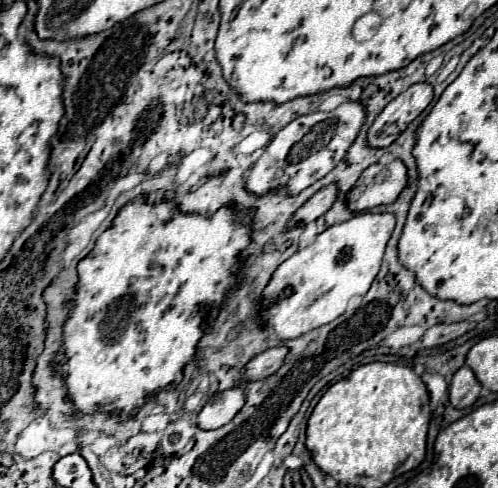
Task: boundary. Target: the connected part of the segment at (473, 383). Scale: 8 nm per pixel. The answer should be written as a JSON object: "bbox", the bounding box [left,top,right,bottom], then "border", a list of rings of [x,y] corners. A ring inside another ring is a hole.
{"bbox":[449,366,481,410],"border":[[[461,366],[449,384],[449,402],[455,408],[463,410],[475,404],[475,400],[479,398],[479,392],[481,392],[481,384],[475,378],[473,370],[469,366]]]}

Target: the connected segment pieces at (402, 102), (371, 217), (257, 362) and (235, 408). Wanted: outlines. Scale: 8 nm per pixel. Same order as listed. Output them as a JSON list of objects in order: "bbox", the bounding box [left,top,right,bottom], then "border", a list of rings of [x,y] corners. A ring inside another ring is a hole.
[{"bbox":[369,82,433,148],"border":[[[417,82],[393,98],[369,128],[369,146],[387,148],[397,136],[431,104],[433,86],[429,82]]]},{"bbox":[263,212,395,340],"border":[[[359,212],[351,220],[339,222],[321,232],[311,246],[297,250],[275,270],[269,286],[263,292],[265,302],[273,302],[271,306],[265,306],[263,312],[267,326],[279,338],[289,340],[341,316],[347,302],[353,296],[363,296],[375,280],[393,228],[395,216],[389,212]],[[285,288],[293,288],[293,294],[281,302],[275,302]]]},{"bbox":[245,346,289,380],"border":[[[275,346],[275,348],[261,352],[255,360],[247,364],[247,372],[245,372],[247,380],[261,380],[261,378],[275,374],[281,368],[281,364],[285,362],[287,354],[289,354],[287,346]]]},{"bbox":[197,388,245,428],"border":[[[229,388],[217,392],[197,414],[197,424],[201,428],[219,428],[231,422],[233,416],[243,408],[243,404],[245,404],[245,394],[241,388]]]}]

